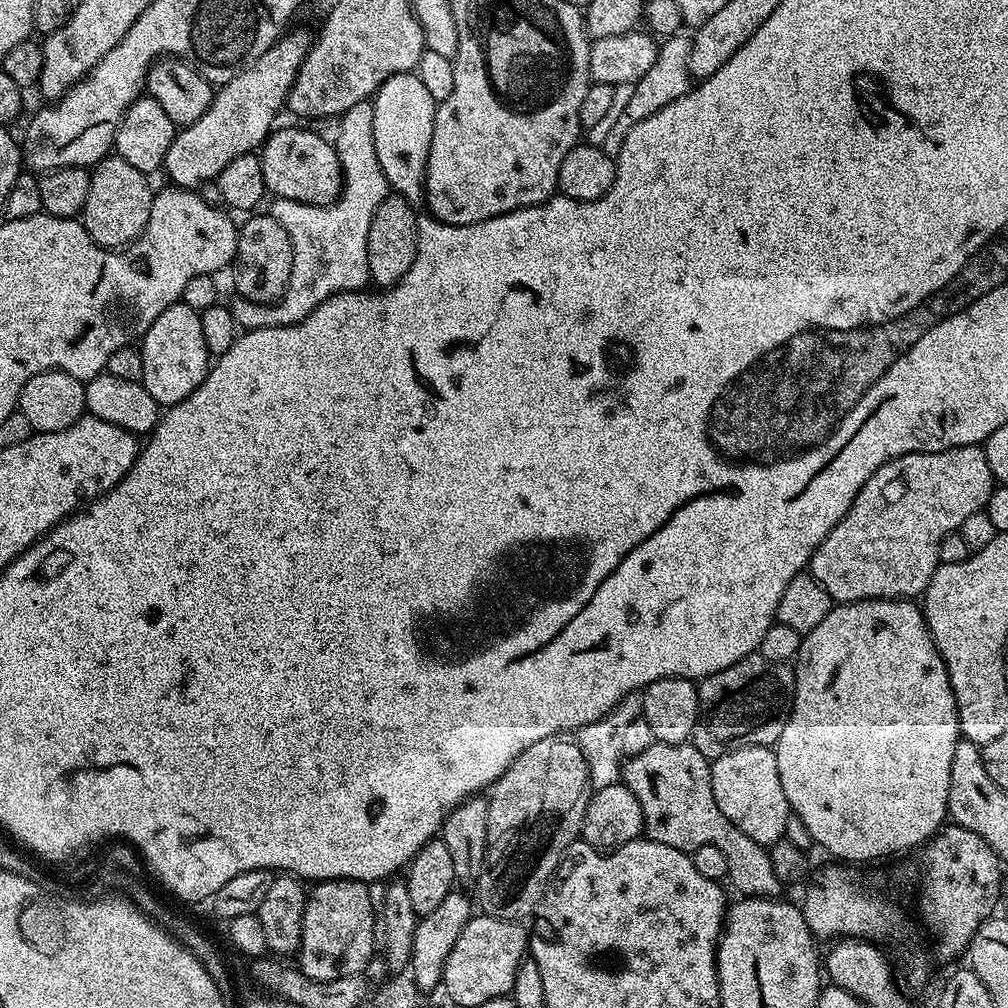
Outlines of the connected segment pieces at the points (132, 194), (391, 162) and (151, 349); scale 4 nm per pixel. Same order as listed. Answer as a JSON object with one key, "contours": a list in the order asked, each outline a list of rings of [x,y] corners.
{"contours":[[[[109,154],[91,169],[90,194],[82,213],[82,223],[92,243],[109,250],[120,250],[139,237],[148,225],[154,188],[148,185],[149,177],[134,170],[130,162]]],[[[399,72],[381,84],[371,101],[373,108],[373,140],[382,174],[386,174],[389,185],[423,185],[424,171],[428,161],[430,138],[434,134],[434,118],[437,101],[430,98],[426,86],[415,74]]],[[[183,302],[171,304],[146,330],[146,334],[138,344],[142,354],[142,378],[140,383],[161,406],[171,406],[182,402],[194,390],[198,390],[201,382],[207,378],[210,367],[210,353],[206,346],[206,338],[202,338],[202,322],[200,313],[195,312]]]]}

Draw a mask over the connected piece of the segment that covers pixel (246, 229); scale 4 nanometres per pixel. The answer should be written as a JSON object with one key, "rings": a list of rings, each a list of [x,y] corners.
{"rings":[[[252,214],[247,217],[248,220],[245,224],[241,223],[238,228],[238,235],[236,237],[236,258],[234,261],[234,269],[236,268],[236,293],[235,295],[241,300],[249,300],[255,304],[274,304],[281,296],[284,295],[284,291],[288,288],[290,282],[290,270],[292,269],[292,247],[290,246],[290,234],[286,234],[286,230],[282,230],[282,226],[279,224],[271,214],[264,214],[264,216],[256,216],[260,214]]]}

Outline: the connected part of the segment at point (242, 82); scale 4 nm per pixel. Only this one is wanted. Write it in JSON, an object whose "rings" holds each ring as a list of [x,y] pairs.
{"rings":[[[292,32],[271,44],[252,64],[215,89],[210,106],[202,118],[179,129],[164,159],[163,171],[177,188],[196,190],[205,181],[215,181],[226,165],[242,154],[256,152],[277,123],[276,115],[286,108],[288,91],[294,86],[298,70],[312,47],[313,33]]]}

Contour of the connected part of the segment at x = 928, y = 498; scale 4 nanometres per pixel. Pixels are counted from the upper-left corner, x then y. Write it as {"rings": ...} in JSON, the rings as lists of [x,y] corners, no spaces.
{"rings":[[[971,444],[961,448],[947,448],[941,452],[911,452],[905,456],[887,460],[870,477],[866,486],[862,486],[862,490],[858,490],[850,510],[846,510],[846,514],[840,519],[838,526],[834,526],[834,530],[830,530],[830,534],[826,534],[826,538],[814,550],[810,561],[810,574],[826,590],[826,594],[830,594],[830,598],[836,604],[853,604],[859,600],[898,600],[919,597],[926,590],[934,570],[941,565],[938,558],[938,546],[942,542],[942,538],[946,538],[948,532],[959,530],[962,522],[966,522],[966,518],[970,518],[970,514],[984,511],[993,487],[994,481],[990,470],[990,462],[986,462],[986,454],[979,444]]]}

